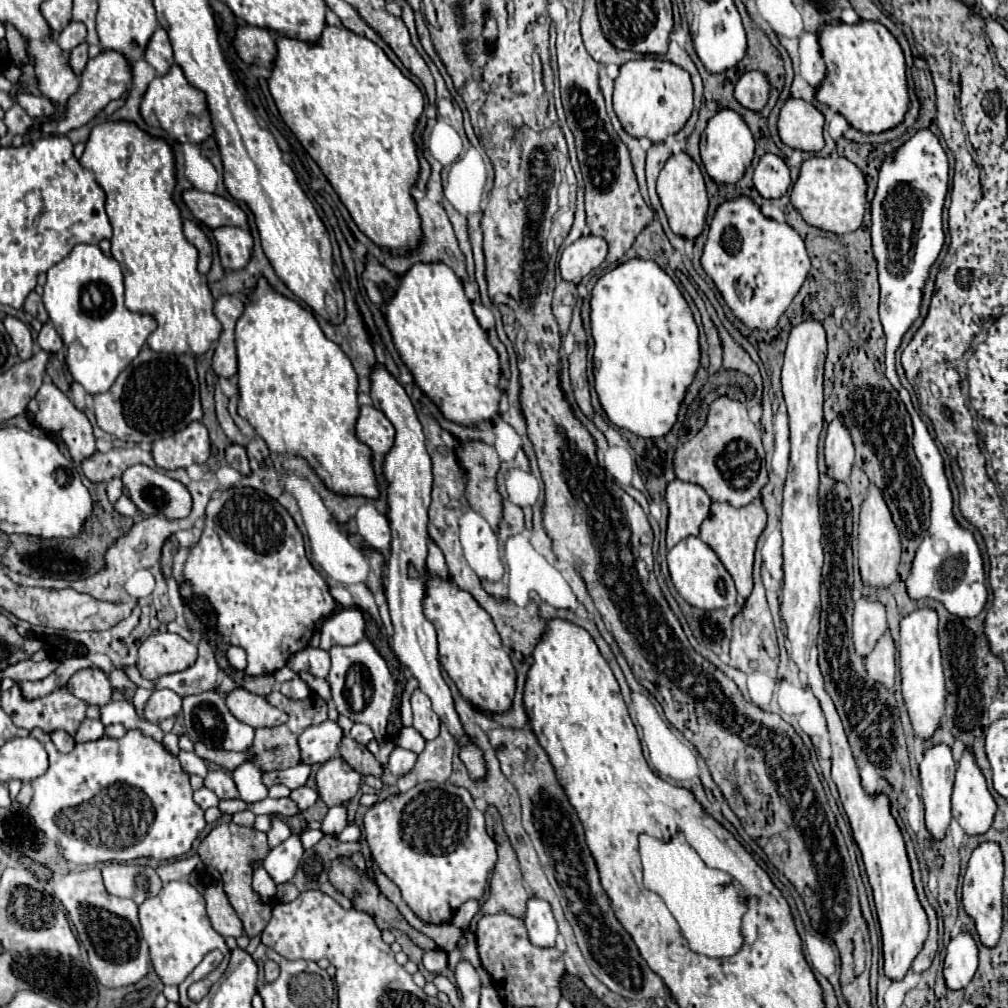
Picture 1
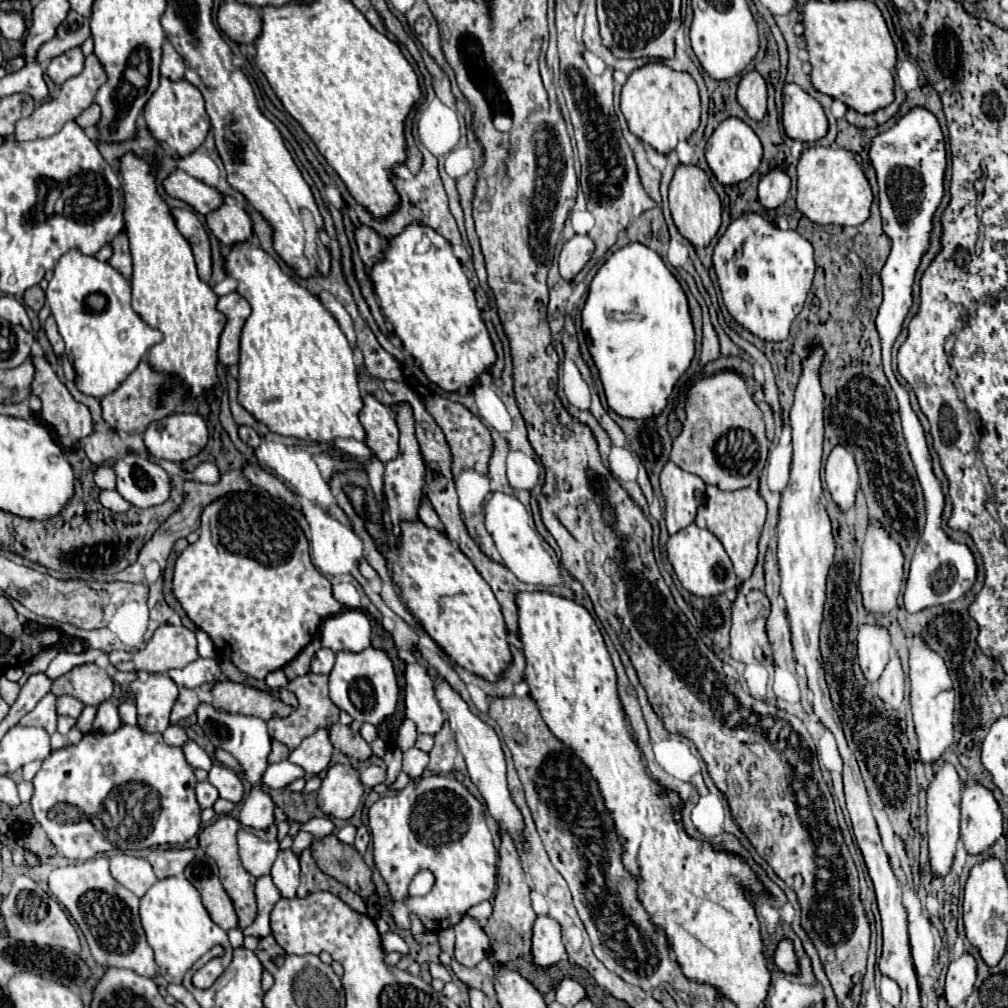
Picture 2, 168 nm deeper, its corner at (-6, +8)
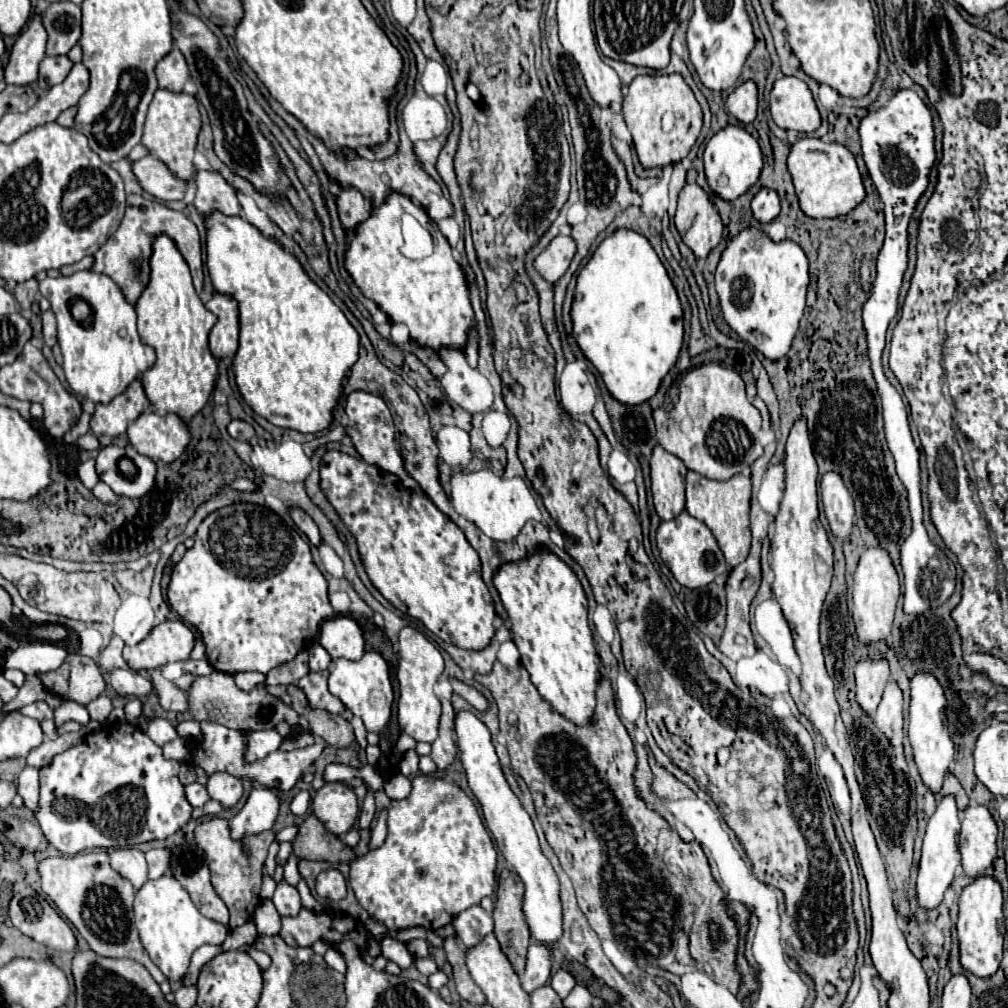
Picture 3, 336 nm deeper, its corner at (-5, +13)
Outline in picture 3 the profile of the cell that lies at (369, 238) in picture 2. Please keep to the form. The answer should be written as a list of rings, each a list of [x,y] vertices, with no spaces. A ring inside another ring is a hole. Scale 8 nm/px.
[[[342,188],[338,196],[338,212],[340,212],[340,222],[348,232],[352,232],[352,228],[356,228],[356,224],[360,224],[360,220],[364,220],[364,216],[368,216],[370,210],[372,206],[364,202],[358,190]]]

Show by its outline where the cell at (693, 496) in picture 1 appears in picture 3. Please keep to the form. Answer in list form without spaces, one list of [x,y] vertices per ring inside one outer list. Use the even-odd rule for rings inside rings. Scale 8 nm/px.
[[[656,446],[650,460],[652,498],[654,508],[662,520],[676,518],[686,508],[686,472],[688,468],[680,458]]]

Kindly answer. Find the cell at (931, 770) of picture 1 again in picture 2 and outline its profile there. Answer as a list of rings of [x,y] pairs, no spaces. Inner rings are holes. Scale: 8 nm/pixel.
[[[945,763],[933,777],[927,791],[927,837],[929,837],[929,865],[933,877],[945,877],[951,869],[957,841],[960,838],[961,781],[951,763]]]

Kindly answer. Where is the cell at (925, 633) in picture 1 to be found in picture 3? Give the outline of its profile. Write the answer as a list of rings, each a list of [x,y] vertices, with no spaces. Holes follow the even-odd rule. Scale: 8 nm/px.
[[[920,670],[912,676],[910,680],[912,686],[912,696],[910,696],[910,716],[908,716],[908,738],[914,750],[914,760],[916,766],[920,770],[920,776],[924,780],[924,784],[932,790],[938,792],[944,780],[944,774],[950,768],[950,762],[954,758],[954,742],[948,734],[948,718],[946,718],[946,696],[944,696],[944,688],[940,686],[938,678],[928,672],[928,670]]]

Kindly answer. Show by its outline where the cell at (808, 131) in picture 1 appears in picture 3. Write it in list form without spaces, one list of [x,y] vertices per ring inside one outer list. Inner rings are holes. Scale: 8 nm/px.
[[[784,76],[774,82],[770,96],[770,112],[774,122],[784,130],[814,132],[820,128],[820,112],[808,86],[794,78]]]

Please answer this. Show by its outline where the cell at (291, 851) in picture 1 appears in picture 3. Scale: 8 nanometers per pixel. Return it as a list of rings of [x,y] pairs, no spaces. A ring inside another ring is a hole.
[[[284,878],[276,886],[272,902],[274,902],[280,916],[296,916],[300,912],[300,908],[302,908],[300,894],[298,894],[296,886],[288,884]]]

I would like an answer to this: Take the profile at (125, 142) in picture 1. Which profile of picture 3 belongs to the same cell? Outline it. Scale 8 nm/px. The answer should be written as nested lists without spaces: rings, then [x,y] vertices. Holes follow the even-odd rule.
[[[156,234],[152,238],[150,280],[136,302],[136,314],[142,342],[156,350],[154,366],[140,378],[148,400],[162,416],[176,412],[182,420],[190,420],[204,408],[216,384],[216,358],[208,348],[208,334],[216,324],[216,316],[198,298],[190,268],[170,236]]]

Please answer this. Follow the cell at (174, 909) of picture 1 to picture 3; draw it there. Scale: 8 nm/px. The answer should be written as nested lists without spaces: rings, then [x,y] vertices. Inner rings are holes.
[[[174,876],[148,880],[136,892],[134,920],[140,932],[142,946],[146,948],[148,956],[164,972],[164,976],[174,982],[184,978],[196,948],[200,948],[202,944],[220,946],[228,934],[228,928],[224,924],[218,924],[200,914],[200,910],[192,904],[192,898],[188,896],[188,892],[184,892],[184,886]]]

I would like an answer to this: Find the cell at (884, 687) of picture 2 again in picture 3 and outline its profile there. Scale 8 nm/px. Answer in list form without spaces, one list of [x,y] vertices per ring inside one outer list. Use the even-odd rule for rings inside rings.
[[[888,680],[884,688],[884,696],[878,704],[878,710],[874,714],[876,726],[890,738],[892,744],[902,742],[902,726],[904,726],[904,716],[902,716],[902,690],[896,680]]]

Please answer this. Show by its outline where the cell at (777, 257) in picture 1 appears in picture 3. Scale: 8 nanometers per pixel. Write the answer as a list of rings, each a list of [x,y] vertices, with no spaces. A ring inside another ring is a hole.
[[[748,226],[726,246],[716,268],[716,292],[724,320],[738,336],[766,358],[782,358],[792,344],[806,304],[808,258],[792,240],[774,242],[762,230]]]

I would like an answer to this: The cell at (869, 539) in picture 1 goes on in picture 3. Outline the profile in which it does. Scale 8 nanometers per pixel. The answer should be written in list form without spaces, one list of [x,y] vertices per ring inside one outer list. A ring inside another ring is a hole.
[[[866,548],[860,556],[860,562],[858,562],[858,568],[854,574],[854,614],[852,614],[852,618],[856,624],[856,632],[860,636],[860,642],[878,642],[878,640],[884,640],[890,636],[894,610],[896,610],[894,600],[898,600],[898,598],[900,598],[900,578],[892,564],[892,558],[888,556],[888,552],[884,548]]]

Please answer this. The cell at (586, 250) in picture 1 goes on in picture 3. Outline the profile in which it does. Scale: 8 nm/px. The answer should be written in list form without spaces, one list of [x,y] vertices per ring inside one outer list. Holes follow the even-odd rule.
[[[556,236],[550,242],[550,246],[536,258],[534,268],[548,282],[558,282],[568,270],[574,254],[576,254],[576,240],[572,240],[572,236]]]

